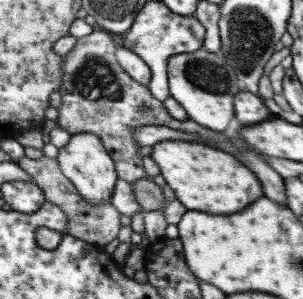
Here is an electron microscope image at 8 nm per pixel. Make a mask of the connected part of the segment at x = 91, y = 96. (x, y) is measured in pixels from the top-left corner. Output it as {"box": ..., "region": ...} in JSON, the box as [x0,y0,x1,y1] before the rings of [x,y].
{"box":[56,30,285,205],"region":[[[104,30],[93,31],[89,35],[76,38],[75,45],[62,56],[61,85],[57,91],[61,96],[61,104],[56,109],[56,125],[70,134],[93,134],[96,135],[107,155],[114,163],[116,177],[132,184],[138,179],[150,179],[143,170],[141,156],[137,145],[132,141],[132,131],[139,126],[154,125],[165,126],[185,133],[199,135],[203,139],[211,139],[221,147],[225,153],[233,155],[239,163],[243,163],[249,171],[257,175],[257,181],[261,183],[263,195],[279,205],[285,205],[283,195],[283,181],[281,177],[265,165],[261,157],[257,157],[251,151],[239,151],[233,149],[231,143],[221,135],[203,129],[201,125],[193,121],[175,121],[166,110],[166,107],[158,99],[155,99],[146,86],[137,83],[127,75],[115,59],[115,43],[111,40],[108,32]]]}

